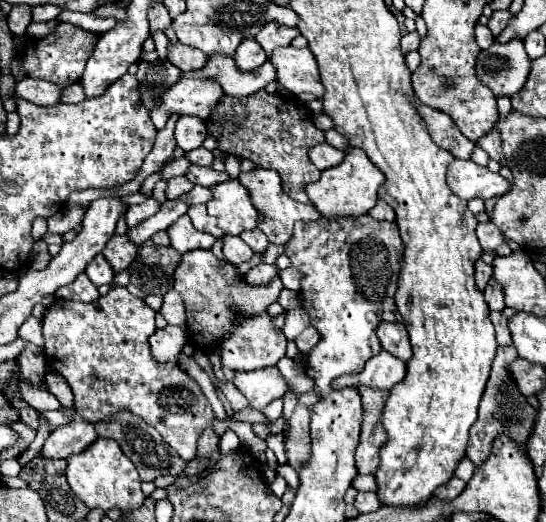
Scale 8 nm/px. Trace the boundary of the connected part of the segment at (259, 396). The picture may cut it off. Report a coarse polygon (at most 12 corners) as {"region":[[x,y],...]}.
{"region":[[277,366],[235,372],[233,384],[261,412],[287,386]]}

